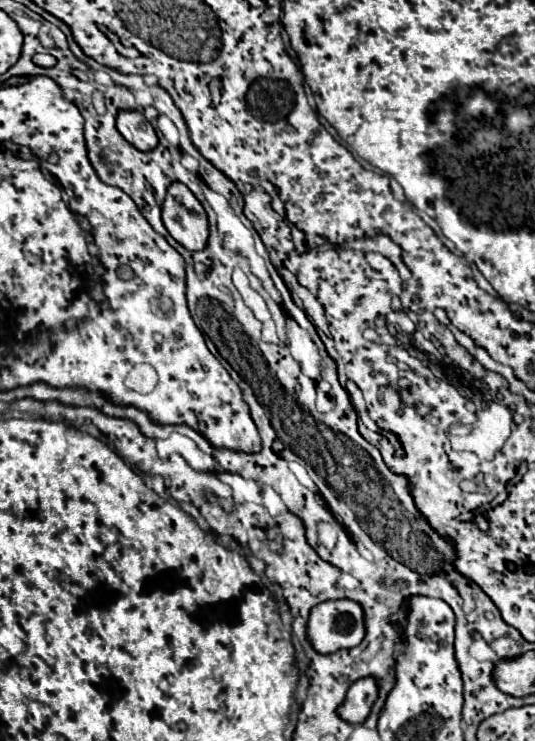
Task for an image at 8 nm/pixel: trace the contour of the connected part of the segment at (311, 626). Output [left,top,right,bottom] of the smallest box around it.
[307,599,363,655]

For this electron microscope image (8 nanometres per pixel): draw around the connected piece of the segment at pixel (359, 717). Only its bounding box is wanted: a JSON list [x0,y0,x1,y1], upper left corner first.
[337,677,377,725]

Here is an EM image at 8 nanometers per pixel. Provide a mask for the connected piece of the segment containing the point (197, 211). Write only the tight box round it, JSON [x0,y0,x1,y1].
[163,183,209,251]

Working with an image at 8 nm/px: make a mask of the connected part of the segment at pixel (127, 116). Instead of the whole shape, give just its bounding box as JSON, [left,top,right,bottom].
[117,111,159,151]

